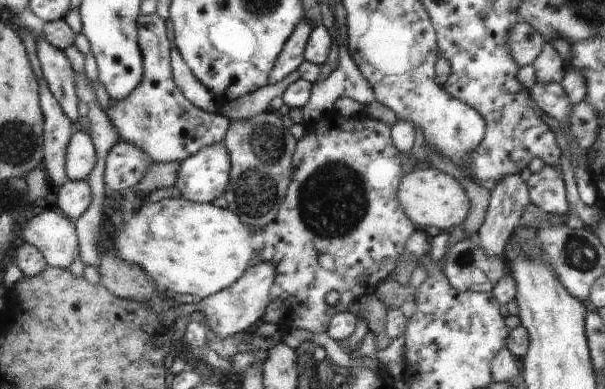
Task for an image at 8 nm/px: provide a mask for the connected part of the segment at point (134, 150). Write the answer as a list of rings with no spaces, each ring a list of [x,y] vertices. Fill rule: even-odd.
[[[126,141],[118,142],[106,158],[105,190],[111,190],[114,198],[119,191],[135,188],[152,162],[138,146]]]

